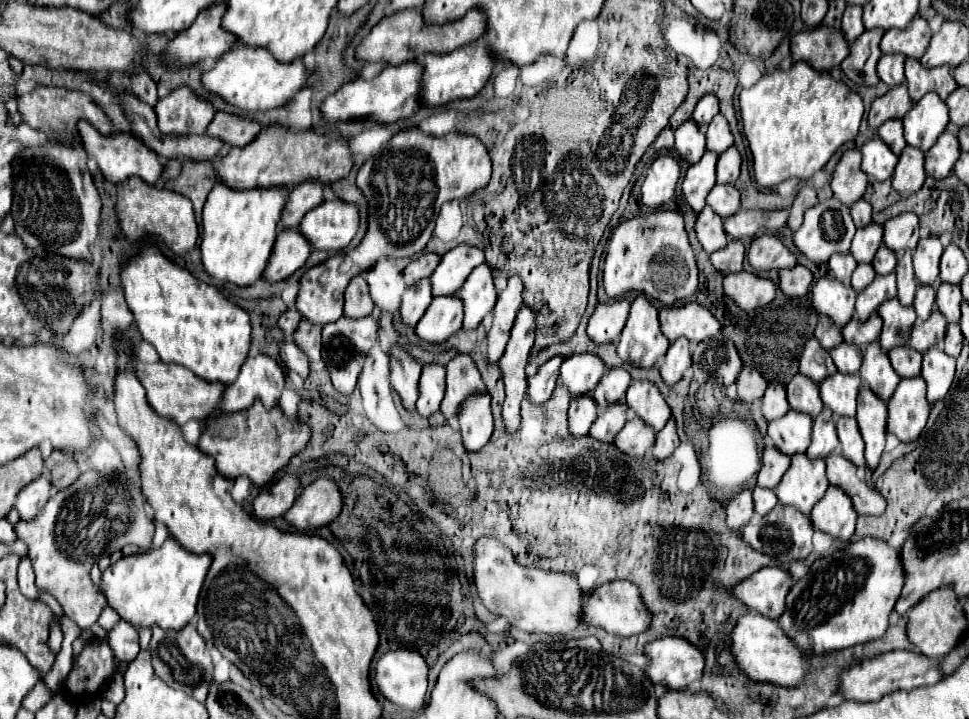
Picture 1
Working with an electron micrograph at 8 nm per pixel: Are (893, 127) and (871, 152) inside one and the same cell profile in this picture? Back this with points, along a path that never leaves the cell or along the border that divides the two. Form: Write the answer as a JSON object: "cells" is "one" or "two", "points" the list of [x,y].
{"cells":"two","points":[[876,135],[884,143],[886,143],[886,145],[888,145],[888,147],[890,147],[890,149],[897,156],[899,156]]}

